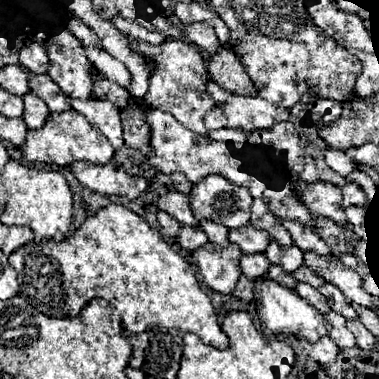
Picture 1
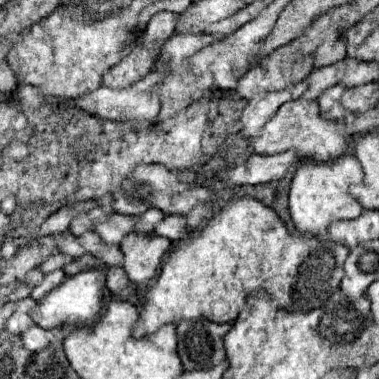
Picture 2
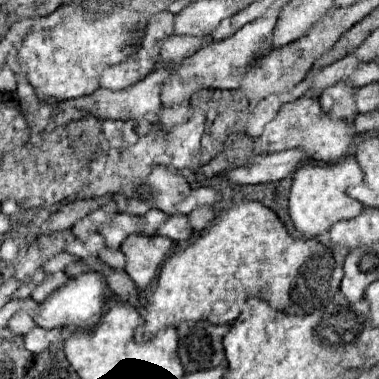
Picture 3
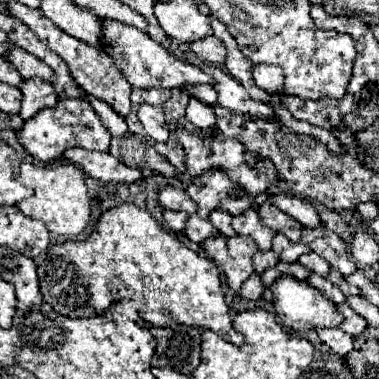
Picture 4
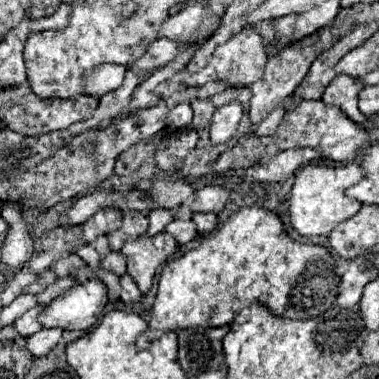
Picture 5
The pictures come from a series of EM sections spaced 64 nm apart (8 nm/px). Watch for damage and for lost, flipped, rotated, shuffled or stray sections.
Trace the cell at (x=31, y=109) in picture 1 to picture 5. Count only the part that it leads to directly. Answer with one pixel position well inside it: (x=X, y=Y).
(x=345, y=91)

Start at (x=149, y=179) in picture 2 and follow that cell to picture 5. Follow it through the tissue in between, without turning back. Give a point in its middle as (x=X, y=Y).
(x=178, y=196)

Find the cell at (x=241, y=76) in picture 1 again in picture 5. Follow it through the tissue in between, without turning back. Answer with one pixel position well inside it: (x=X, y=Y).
(x=100, y=80)

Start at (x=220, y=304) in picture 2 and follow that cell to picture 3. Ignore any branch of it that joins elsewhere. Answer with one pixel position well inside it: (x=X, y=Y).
(x=249, y=252)

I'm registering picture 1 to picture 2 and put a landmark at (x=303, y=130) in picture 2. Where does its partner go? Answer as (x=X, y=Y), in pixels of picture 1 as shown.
(x=59, y=138)

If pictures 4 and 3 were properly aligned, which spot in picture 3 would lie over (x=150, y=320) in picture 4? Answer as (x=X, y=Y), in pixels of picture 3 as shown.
(x=228, y=320)

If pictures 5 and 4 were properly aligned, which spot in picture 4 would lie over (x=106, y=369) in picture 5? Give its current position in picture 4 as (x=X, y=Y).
(x=272, y=369)

